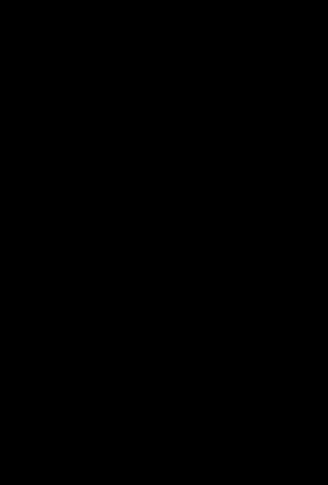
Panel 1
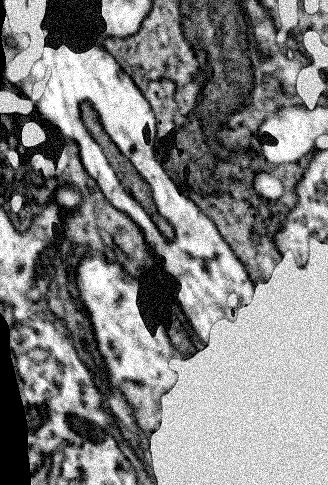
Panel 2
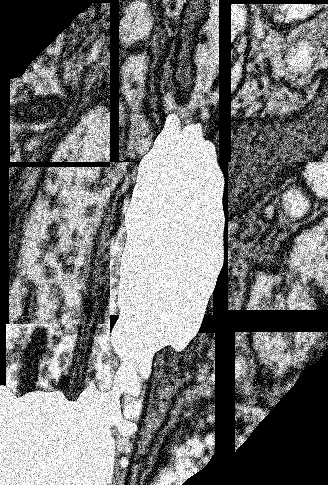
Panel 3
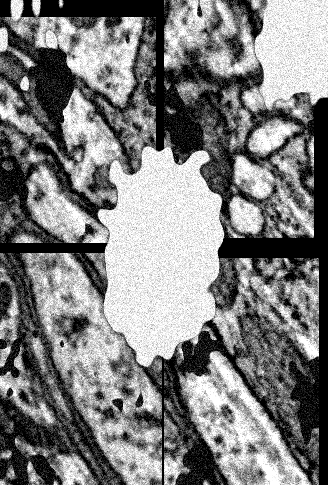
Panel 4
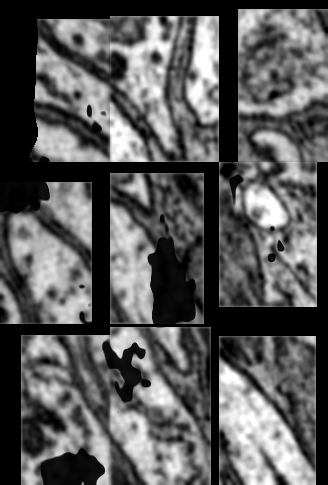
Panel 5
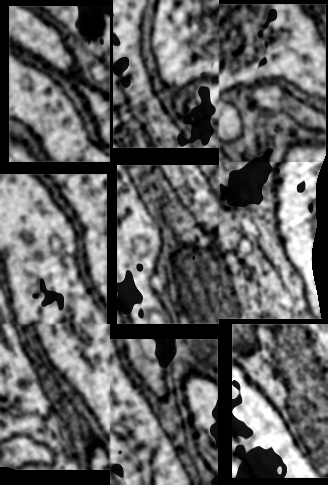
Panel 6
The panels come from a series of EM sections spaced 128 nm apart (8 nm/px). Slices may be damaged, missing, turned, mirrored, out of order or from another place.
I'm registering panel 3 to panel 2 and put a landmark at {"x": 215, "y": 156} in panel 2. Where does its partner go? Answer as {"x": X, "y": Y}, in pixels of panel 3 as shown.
{"x": 254, "y": 152}

